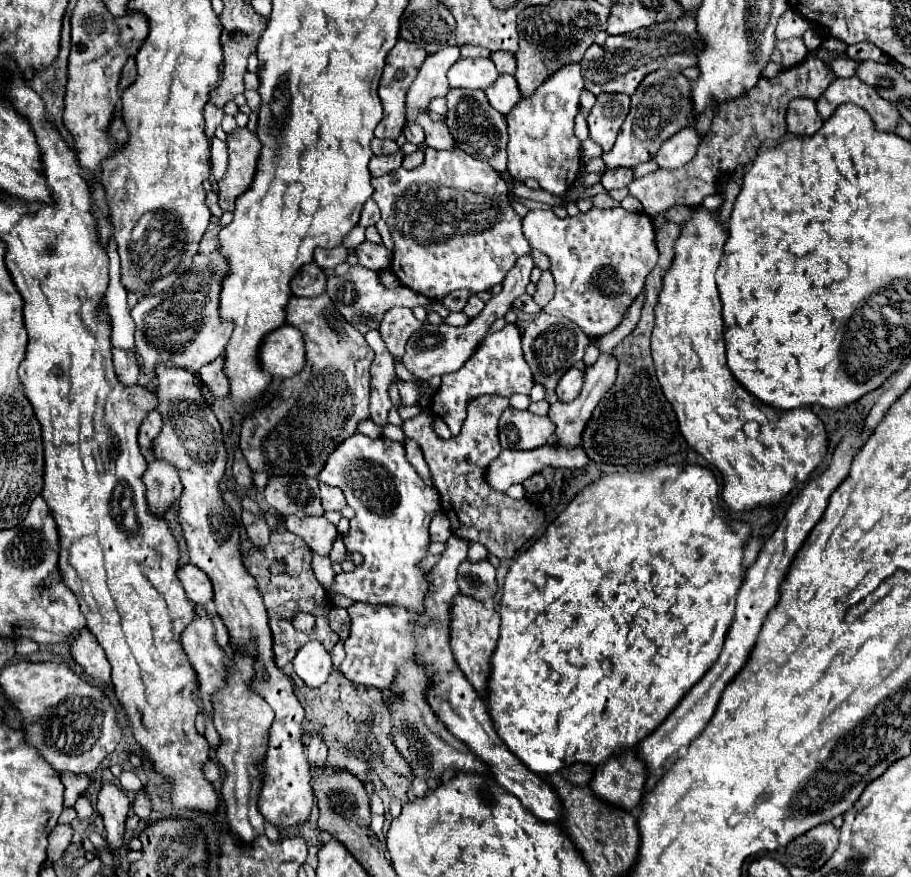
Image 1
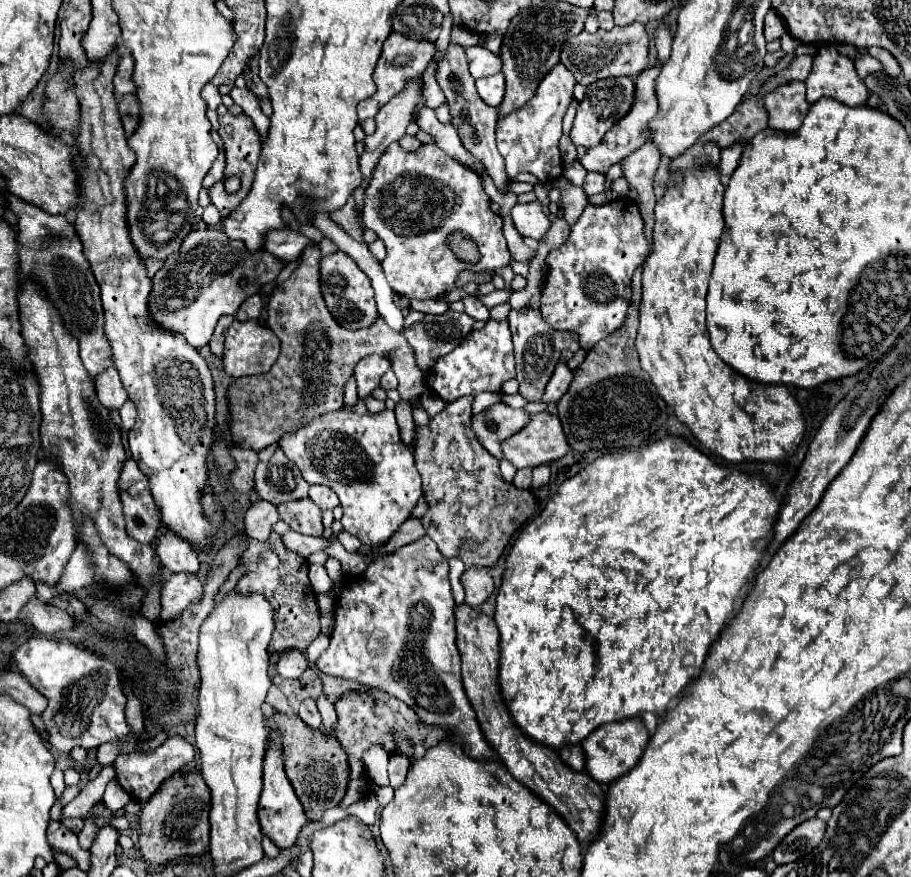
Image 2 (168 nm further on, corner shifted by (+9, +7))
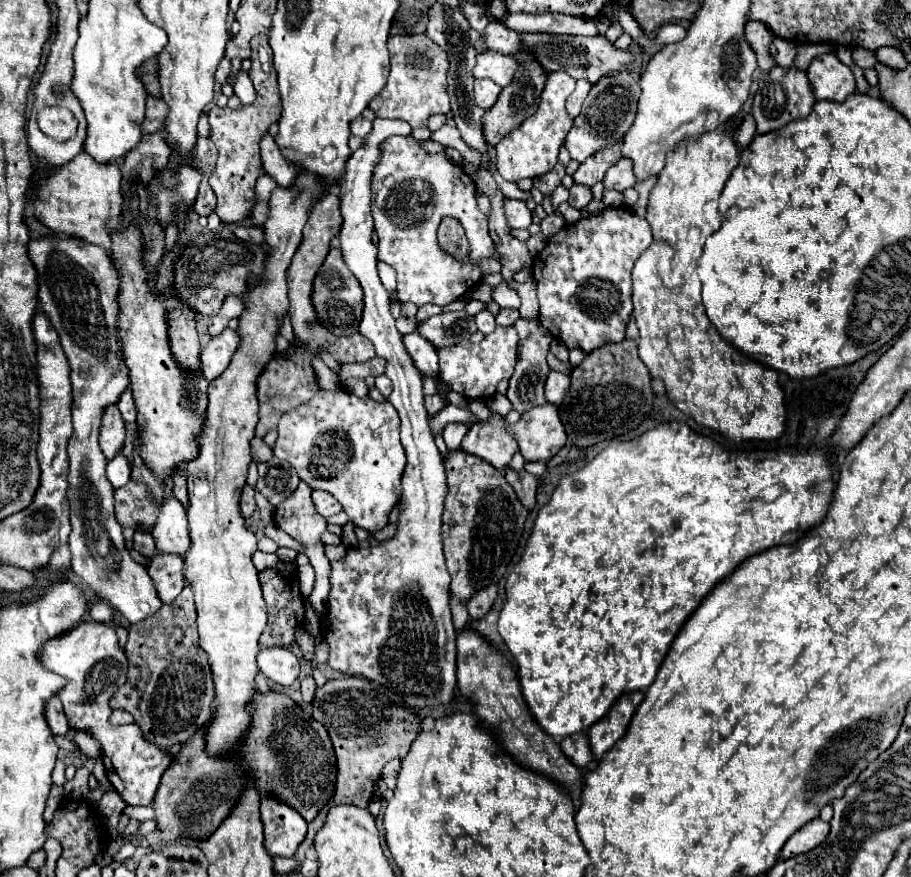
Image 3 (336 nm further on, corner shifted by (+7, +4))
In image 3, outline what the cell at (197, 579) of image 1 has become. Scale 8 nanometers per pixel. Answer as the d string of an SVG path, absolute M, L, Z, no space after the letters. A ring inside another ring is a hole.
M175 496L163 498L163 508L159 512L159 520L155 522L151 534L157 542L159 552L185 554L187 548L191 546L187 514L183 504Z

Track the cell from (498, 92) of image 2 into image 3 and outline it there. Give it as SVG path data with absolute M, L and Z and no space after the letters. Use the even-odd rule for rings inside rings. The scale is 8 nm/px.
M487 78L475 80L473 96L475 96L475 104L477 104L479 108L483 108L483 110L491 108L491 106L495 104L499 92L501 92L501 86L497 86L493 80L487 80Z

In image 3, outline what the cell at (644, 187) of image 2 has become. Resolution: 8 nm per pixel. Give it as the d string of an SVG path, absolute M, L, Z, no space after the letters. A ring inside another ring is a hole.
M619 160L615 162L605 178L603 178L603 186L605 190L627 190L631 186L635 186L637 180L635 180L635 174L631 170L631 162L629 160Z

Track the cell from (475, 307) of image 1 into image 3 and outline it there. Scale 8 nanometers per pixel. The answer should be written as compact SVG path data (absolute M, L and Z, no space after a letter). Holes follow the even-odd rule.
M481 310L477 316L475 316L475 322L477 322L477 328L483 332L483 334L491 334L495 330L495 316L489 312L489 310Z

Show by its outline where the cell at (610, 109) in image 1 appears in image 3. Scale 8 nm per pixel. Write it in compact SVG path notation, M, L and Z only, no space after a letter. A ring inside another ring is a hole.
M623 70L613 76L605 76L603 80L595 82L589 96L583 102L581 114L573 120L573 126L565 138L565 148L571 154L571 160L583 162L595 152L603 150L609 144L615 144L623 138L623 134L631 128L637 112L637 98L639 98L639 74Z

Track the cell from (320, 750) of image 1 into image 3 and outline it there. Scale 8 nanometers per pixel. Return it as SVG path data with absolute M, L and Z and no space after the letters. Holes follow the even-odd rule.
M309 674L309 676L305 676L305 678L301 678L301 694L303 694L303 700L305 702L311 702L311 698L313 698L313 694L315 694L315 680L313 680L313 676Z

